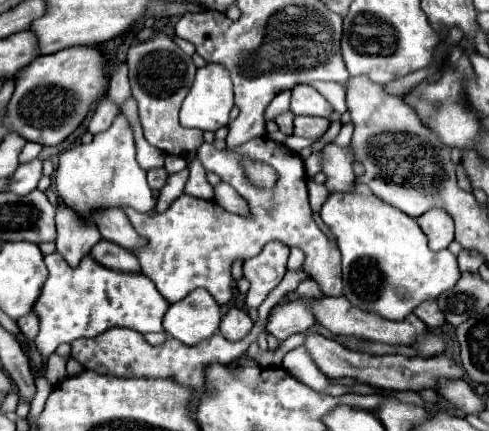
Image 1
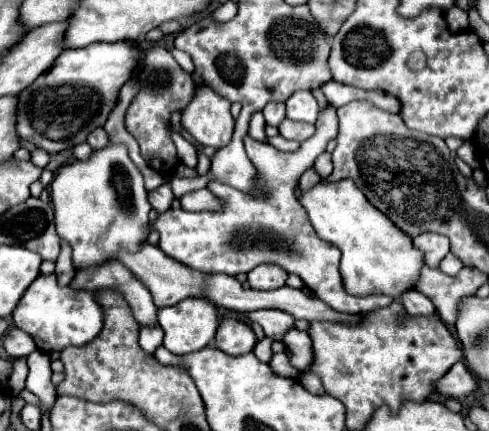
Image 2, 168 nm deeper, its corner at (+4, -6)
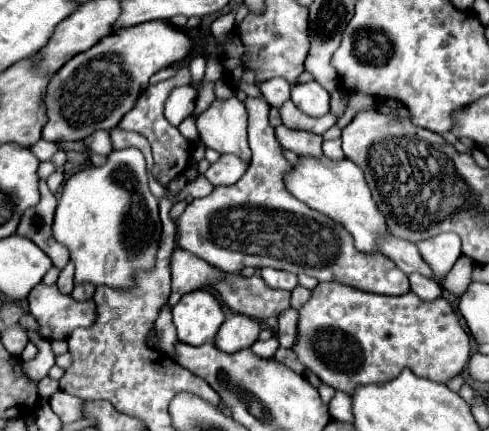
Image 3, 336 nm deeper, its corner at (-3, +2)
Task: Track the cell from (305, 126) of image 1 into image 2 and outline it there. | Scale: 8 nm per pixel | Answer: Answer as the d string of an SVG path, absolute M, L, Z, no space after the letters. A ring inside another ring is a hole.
M284 118L278 126L280 134L288 140L296 140L296 142L304 142L308 140L312 134L314 134L314 124L306 124L306 122L294 122L294 120L288 120Z

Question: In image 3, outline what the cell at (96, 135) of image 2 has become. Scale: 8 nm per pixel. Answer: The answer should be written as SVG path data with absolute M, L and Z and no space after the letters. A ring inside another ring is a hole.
M99 130L95 132L93 136L89 136L85 140L85 146L89 148L89 152L95 152L95 154L111 154L113 152L113 144L111 144L111 138L109 138L109 130Z

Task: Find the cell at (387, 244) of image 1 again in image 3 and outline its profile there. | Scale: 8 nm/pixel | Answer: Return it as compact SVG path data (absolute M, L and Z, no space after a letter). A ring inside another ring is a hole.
M325 156L321 158L301 158L297 166L289 172L287 180L287 190L303 200L307 206L313 210L329 216L331 220L339 222L347 232L355 238L355 248L365 254L375 254L379 252L379 244L387 232L387 220L383 220L383 214L379 214L377 204L371 198L371 190L367 188L367 182L363 178L363 172L357 164L351 160L329 160Z

